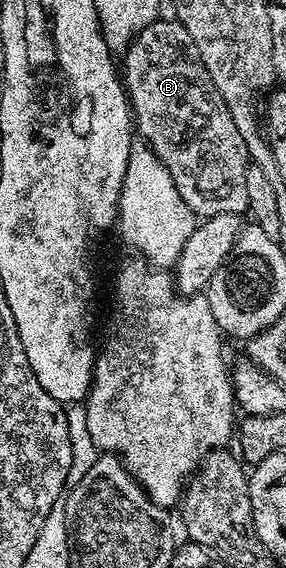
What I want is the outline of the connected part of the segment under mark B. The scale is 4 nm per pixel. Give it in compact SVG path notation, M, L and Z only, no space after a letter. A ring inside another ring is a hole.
M176 20L152 22L147 28L136 31L128 50L124 51L123 58L125 58L123 85L129 96L129 105L133 112L136 133L139 135L140 141L153 150L155 156L167 168L167 172L171 176L179 196L183 196L187 208L191 208L194 215L200 216L202 219L219 216L220 214L244 215L249 209L247 184L245 183L245 168L250 165L247 144L243 144L243 136L239 136L239 128L235 128L235 120L231 120L231 112L227 112L227 104L223 100L223 96L219 96L219 88L215 88L215 84L211 81L211 76L203 64L203 56L199 56L199 48L195 48L195 40L191 40L191 32L187 32L187 28L183 28L183 24Z

